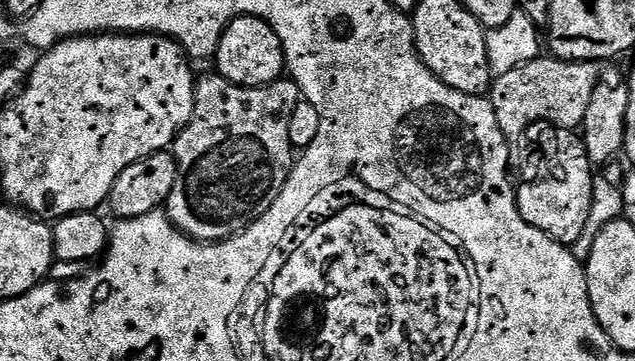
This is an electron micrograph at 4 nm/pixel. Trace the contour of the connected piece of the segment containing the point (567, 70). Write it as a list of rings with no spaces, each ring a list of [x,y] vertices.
[[[539,56],[523,66],[512,68],[512,72],[497,75],[488,97],[506,139],[521,139],[534,122],[581,127],[599,73],[599,67],[593,62],[563,62],[561,58]]]

